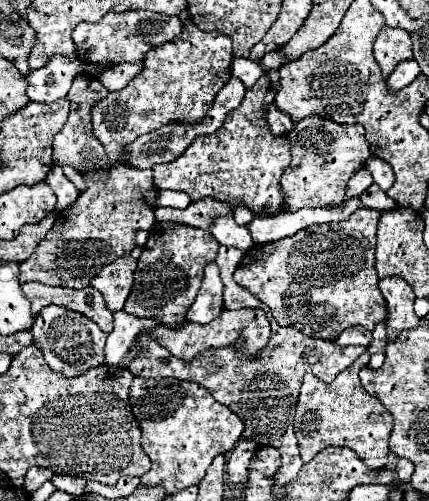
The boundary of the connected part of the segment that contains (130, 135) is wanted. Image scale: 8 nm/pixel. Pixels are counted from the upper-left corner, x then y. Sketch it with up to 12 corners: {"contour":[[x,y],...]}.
{"contour":[[187,23],[91,109],[111,167],[139,135],[199,121],[231,39]]}

